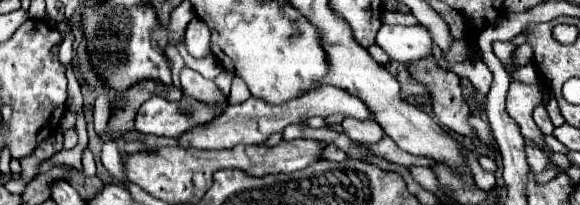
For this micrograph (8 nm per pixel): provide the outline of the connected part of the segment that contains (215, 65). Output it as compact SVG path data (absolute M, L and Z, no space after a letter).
M182 42L182 48L180 48L180 54L182 54L186 66L192 70L196 70L196 72L200 72L204 78L214 80L214 78L222 72L222 64L218 62L218 58L214 58L214 56L210 54L208 58L194 60L190 54L186 54L186 50L184 50L184 42Z

